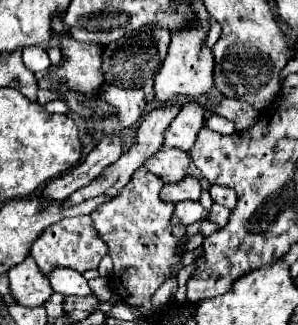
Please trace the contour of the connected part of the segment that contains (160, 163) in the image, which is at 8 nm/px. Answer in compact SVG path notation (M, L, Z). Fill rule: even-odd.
M162 147L146 161L146 169L162 177L164 183L180 181L188 175L188 155L178 147Z

